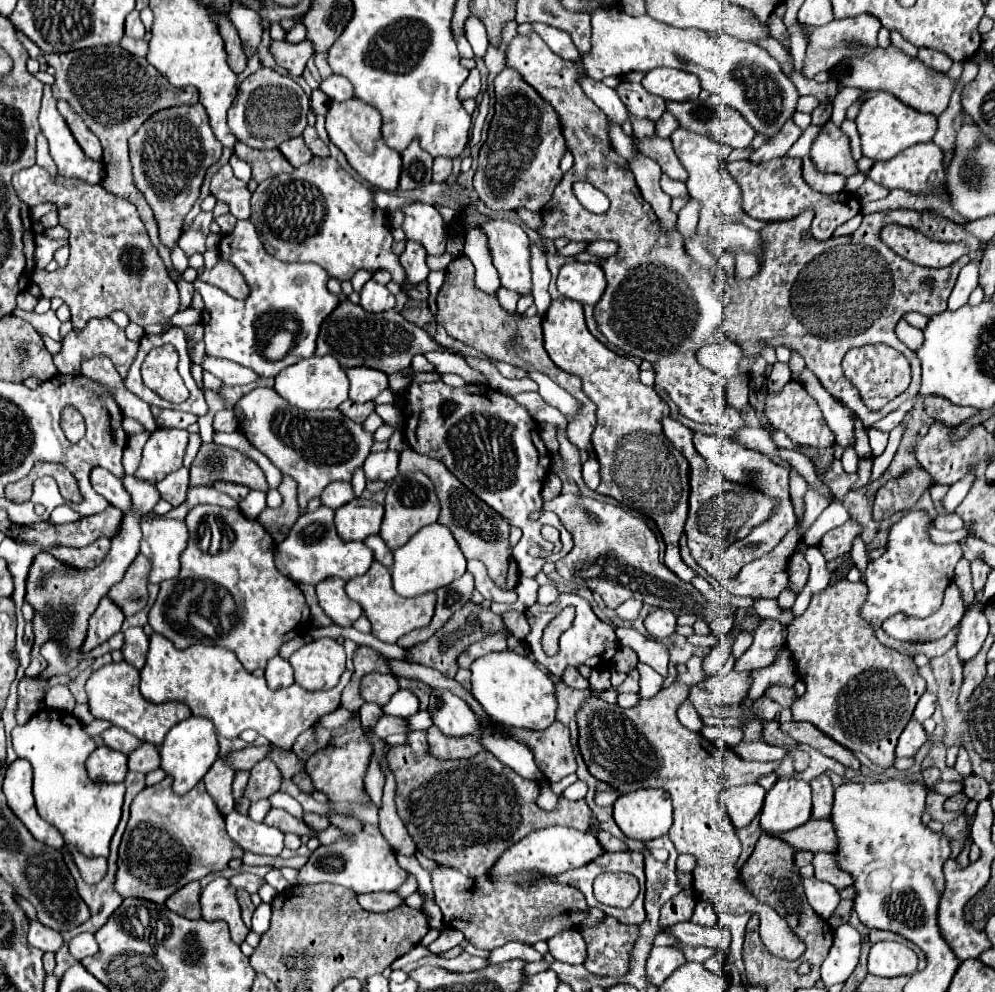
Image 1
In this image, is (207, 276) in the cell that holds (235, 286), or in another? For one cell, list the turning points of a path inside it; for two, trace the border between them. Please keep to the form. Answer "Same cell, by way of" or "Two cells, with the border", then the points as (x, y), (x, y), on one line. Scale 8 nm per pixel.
Same cell, by way of (221, 284)

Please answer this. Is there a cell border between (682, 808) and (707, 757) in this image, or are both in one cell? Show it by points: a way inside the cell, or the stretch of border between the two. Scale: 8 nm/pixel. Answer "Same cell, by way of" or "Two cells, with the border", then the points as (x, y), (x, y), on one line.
Same cell, by way of (694, 779)

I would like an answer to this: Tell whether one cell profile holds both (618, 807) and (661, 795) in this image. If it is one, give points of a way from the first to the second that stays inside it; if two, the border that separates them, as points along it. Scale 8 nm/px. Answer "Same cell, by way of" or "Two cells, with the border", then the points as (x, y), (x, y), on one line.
Same cell, by way of (624, 815)

